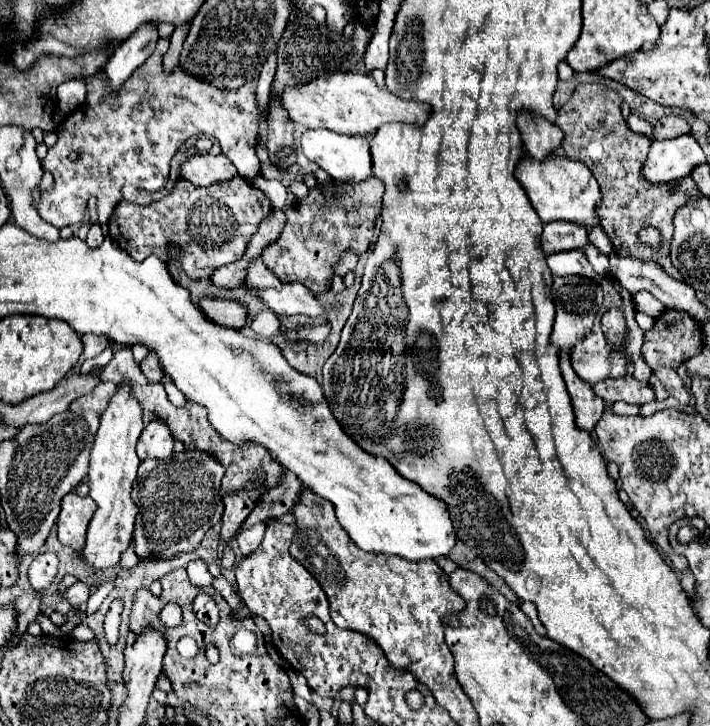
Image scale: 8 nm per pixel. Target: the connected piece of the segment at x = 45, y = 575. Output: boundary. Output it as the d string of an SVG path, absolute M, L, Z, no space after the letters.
M40 553L34 557L34 561L28 569L28 579L36 591L42 591L54 581L56 573L58 573L56 553Z

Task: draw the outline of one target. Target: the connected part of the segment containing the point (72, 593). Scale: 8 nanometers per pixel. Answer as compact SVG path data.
M78 581L78 583L74 583L72 587L68 587L68 589L62 593L62 597L64 597L74 609L78 609L78 605L82 605L84 601L88 601L88 597L90 597L90 589L88 589L86 583Z

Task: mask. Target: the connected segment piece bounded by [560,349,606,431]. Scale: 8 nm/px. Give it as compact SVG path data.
M568 349L560 351L560 369L562 369L562 377L566 381L568 393L572 397L576 427L584 429L584 431L592 431L596 427L596 423L602 419L606 403L600 397L596 397L592 387L582 383L582 379L574 373L574 369L570 365L570 351Z

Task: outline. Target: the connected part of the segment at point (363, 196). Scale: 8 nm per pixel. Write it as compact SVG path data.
M368 177L358 185L346 185L332 181L318 185L306 199L286 211L286 227L280 239L262 251L262 259L268 269L276 269L276 277L286 283L306 283L308 289L320 297L330 289L334 277L334 265L348 251L364 255L370 247L374 221L380 215L384 185L376 177Z

